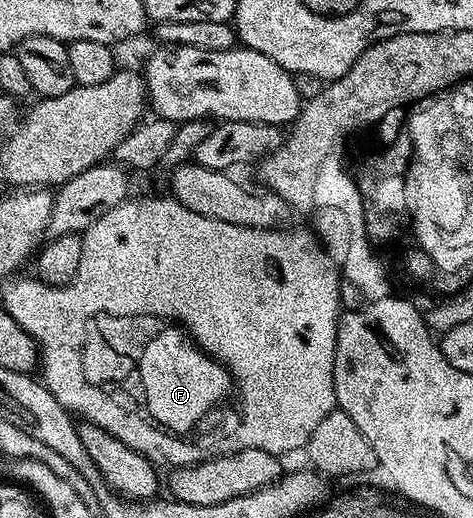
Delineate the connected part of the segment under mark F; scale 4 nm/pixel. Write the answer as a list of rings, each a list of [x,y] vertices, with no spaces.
[[[174,325],[166,334],[159,334],[159,339],[147,347],[147,356],[143,359],[143,383],[147,383],[147,395],[151,395],[151,411],[167,423],[167,427],[191,427],[211,403],[226,404],[226,399],[233,395],[233,376],[223,364],[212,359],[198,347],[194,339],[183,330],[182,326]]]

